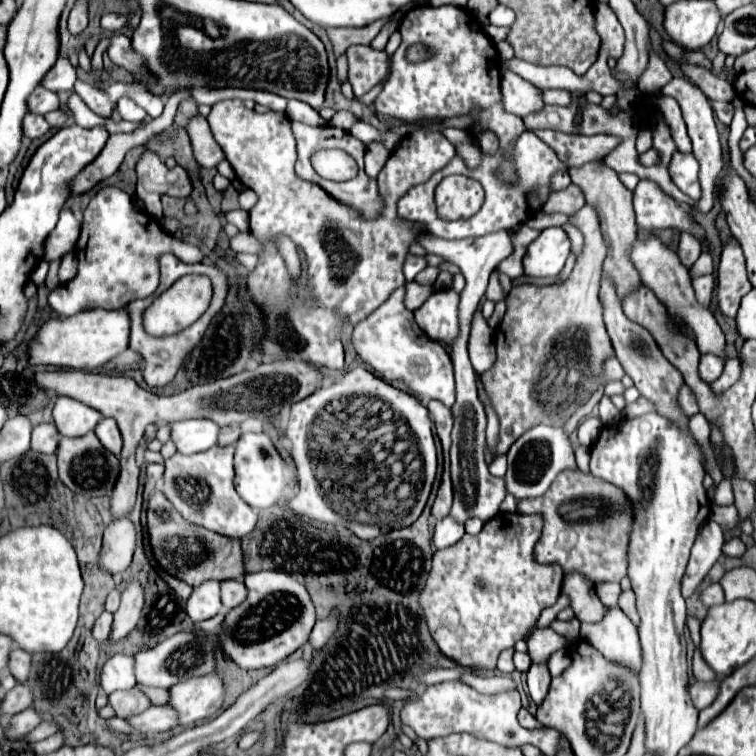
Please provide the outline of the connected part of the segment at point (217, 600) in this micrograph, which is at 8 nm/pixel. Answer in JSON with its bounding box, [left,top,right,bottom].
[185,581,221,619]

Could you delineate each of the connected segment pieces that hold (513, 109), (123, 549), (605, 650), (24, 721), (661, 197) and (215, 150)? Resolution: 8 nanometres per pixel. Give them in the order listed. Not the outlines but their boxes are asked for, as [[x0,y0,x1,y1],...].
[[501,71,543,117],[101,515,137,575],[581,607,643,675],[7,707,43,741],[633,181,705,235],[187,115,225,167]]

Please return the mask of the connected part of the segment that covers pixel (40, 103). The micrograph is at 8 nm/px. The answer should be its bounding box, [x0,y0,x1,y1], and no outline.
[29,87,61,115]

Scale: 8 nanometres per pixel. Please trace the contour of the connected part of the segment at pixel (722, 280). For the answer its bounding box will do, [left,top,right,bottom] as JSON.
[717,235,751,319]

